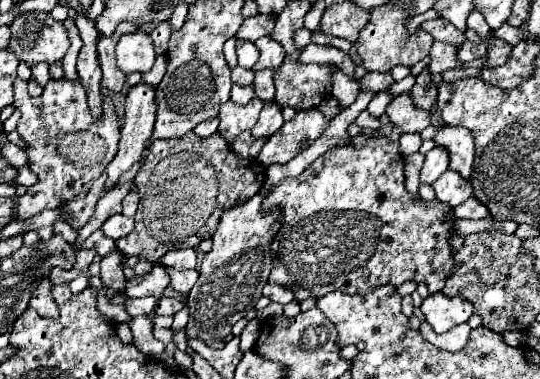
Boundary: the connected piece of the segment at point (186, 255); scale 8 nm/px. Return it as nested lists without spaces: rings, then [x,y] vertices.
[[[185,248],[185,250],[171,250],[167,254],[163,254],[159,258],[161,266],[169,266],[169,268],[177,268],[177,270],[187,270],[187,268],[195,268],[197,264],[197,252],[193,248]]]

